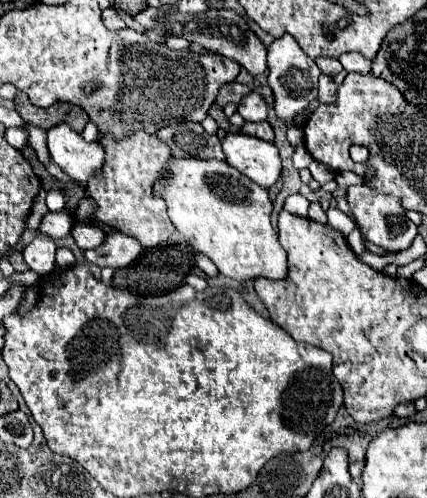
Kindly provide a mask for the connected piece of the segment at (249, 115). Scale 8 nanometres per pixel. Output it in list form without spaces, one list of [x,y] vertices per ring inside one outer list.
[[[251,91],[241,99],[239,113],[245,121],[265,121],[267,119],[267,103],[259,93]]]

